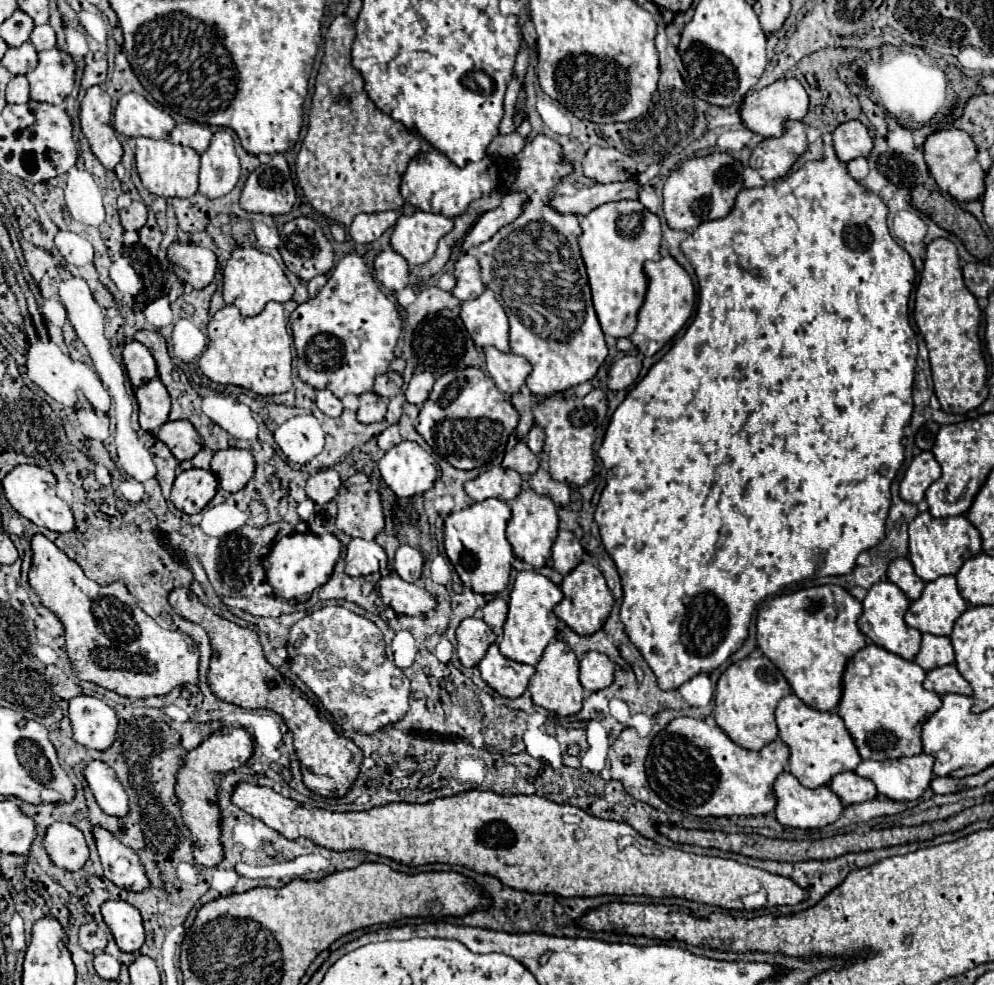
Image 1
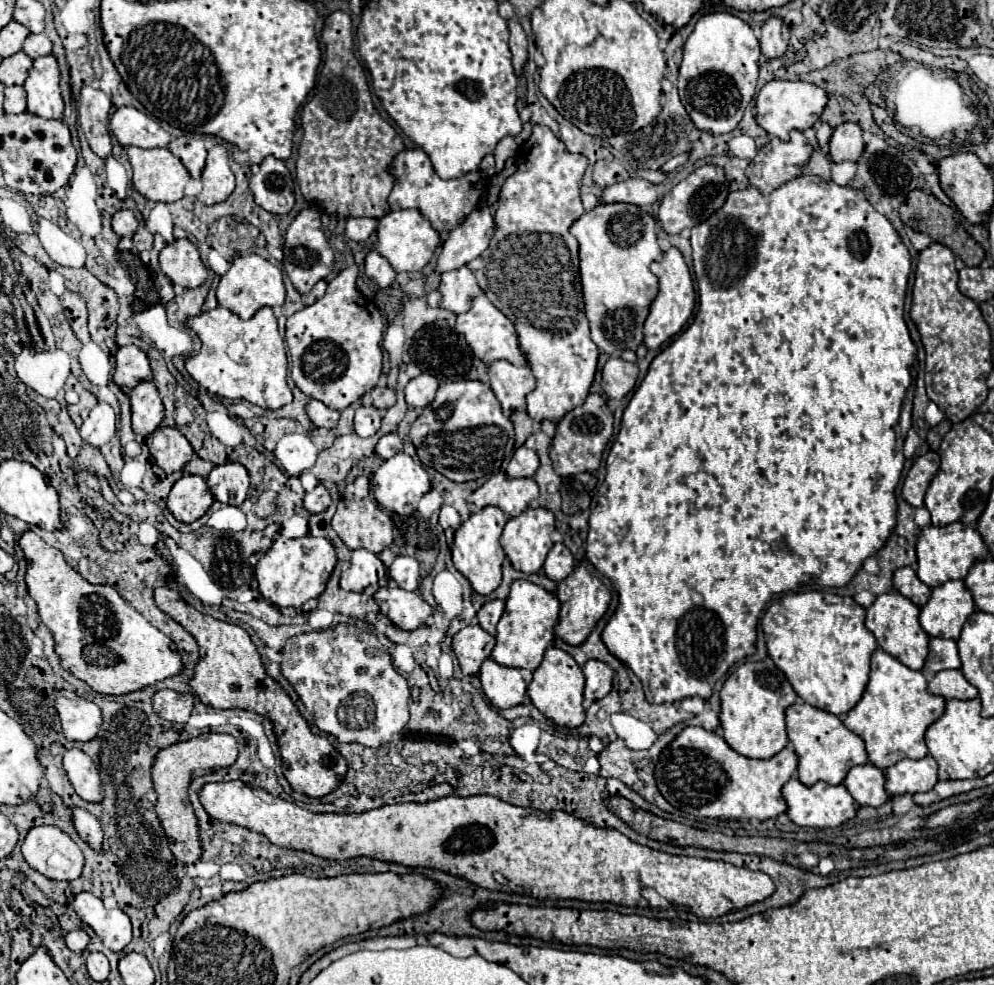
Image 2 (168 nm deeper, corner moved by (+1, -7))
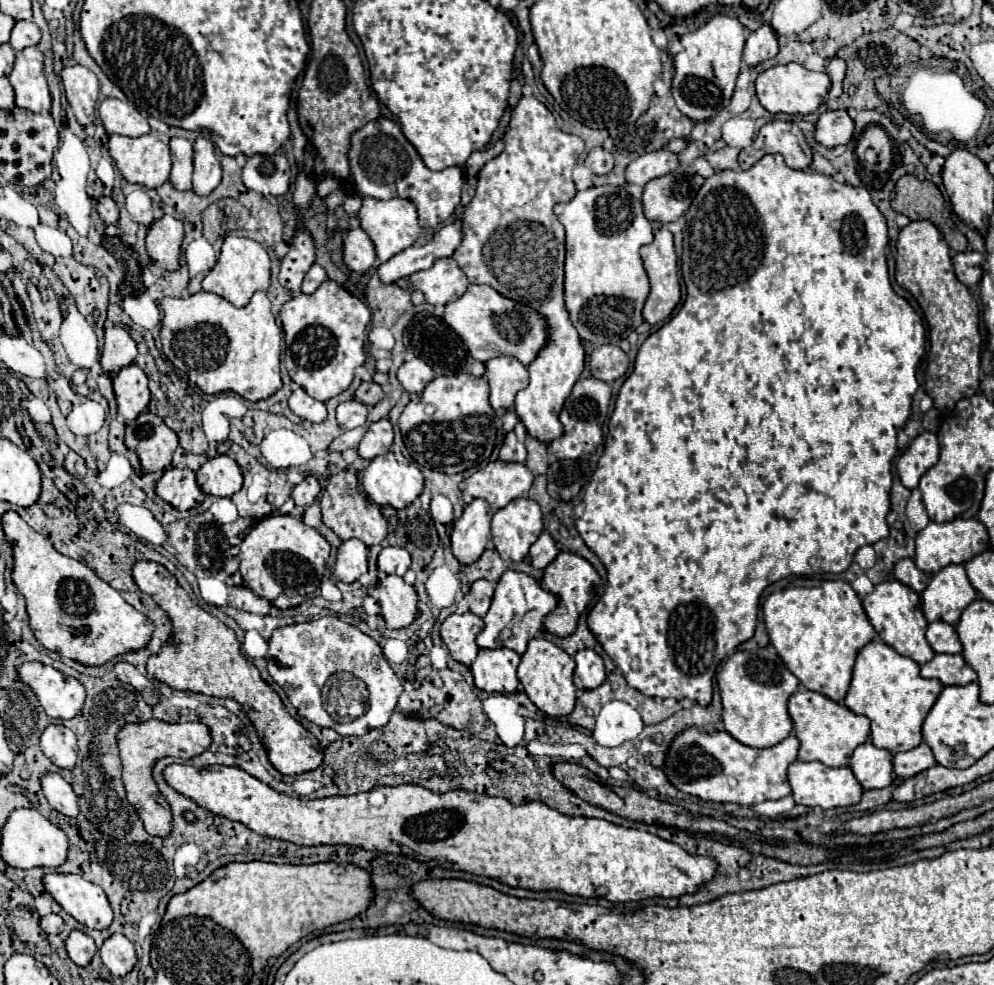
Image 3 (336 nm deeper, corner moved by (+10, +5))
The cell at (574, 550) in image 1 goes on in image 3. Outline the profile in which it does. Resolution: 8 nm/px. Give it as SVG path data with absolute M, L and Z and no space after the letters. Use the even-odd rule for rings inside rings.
M542 531L538 541L530 547L528 555L530 555L530 561L536 569L544 569L548 563L554 561L554 557L558 555L558 547L548 531Z

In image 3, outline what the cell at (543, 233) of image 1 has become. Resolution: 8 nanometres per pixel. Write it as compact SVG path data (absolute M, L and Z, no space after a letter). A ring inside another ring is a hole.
M534 95L522 97L512 109L502 141L504 151L478 173L476 195L464 209L462 241L452 259L470 283L486 283L546 317L550 341L528 365L530 383L516 395L516 415L530 437L552 443L564 435L558 415L584 369L584 349L564 309L564 227L552 207L576 195L572 169L584 141L560 131L554 115Z

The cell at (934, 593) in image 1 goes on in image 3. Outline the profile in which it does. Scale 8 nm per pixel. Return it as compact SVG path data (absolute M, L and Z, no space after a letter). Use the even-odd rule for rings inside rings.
M948 565L932 577L926 591L920 595L920 601L922 611L930 623L946 621L956 625L962 611L976 597L978 593L970 585L964 565Z

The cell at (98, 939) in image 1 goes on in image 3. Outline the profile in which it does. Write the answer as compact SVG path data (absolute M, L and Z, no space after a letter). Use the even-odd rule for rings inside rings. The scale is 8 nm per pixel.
M44 915L40 917L40 929L46 933L46 935L56 935L62 931L62 917L60 915Z

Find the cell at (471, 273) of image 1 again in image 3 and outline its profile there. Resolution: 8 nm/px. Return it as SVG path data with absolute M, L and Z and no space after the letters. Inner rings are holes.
M452 257L436 259L430 269L410 275L408 281L414 289L422 291L432 305L446 305L458 299L470 285Z

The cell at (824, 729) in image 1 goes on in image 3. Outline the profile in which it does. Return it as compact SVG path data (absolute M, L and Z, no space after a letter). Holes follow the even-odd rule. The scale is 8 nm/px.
M796 691L788 701L788 711L794 721L794 735L800 739L800 761L822 761L828 767L844 767L850 763L852 751L870 737L870 719L852 713L816 691Z

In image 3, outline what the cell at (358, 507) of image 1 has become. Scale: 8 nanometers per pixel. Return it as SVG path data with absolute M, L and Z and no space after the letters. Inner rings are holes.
M348 469L338 471L328 477L328 485L322 491L320 507L322 507L324 525L330 527L342 541L356 537L364 545L372 547L372 545L382 543L388 535L388 523L386 523L384 515L380 513L380 507L370 503L370 499L358 487L358 477L354 473L350 473Z

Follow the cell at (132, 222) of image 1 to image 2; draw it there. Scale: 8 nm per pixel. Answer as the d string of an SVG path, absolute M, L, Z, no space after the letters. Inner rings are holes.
M121 209L113 215L113 231L119 235L119 237L133 237L133 233L137 231L139 227L139 221L135 217L133 211L129 209Z

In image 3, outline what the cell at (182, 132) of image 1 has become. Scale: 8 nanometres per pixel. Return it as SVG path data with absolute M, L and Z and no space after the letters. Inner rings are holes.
M182 137L170 139L170 153L172 153L172 171L170 171L170 183L178 191L190 191L192 189L192 141Z

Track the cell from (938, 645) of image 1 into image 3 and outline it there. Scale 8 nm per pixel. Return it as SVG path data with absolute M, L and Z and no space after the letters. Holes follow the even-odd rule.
M946 621L930 623L926 631L926 639L936 653L960 653L962 651L962 643L958 639L954 625Z

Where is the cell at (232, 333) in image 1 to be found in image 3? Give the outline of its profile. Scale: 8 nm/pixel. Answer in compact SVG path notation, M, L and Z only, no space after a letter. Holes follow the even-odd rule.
M256 291L248 305L234 307L214 293L194 293L186 299L162 299L162 355L184 373L202 393L238 393L248 401L268 399L282 387L282 333L264 291Z

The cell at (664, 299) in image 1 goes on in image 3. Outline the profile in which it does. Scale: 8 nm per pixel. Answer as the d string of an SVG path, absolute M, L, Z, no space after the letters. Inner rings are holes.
M658 229L654 233L654 241L650 245L644 245L640 249L640 257L644 261L644 269L650 279L650 295L644 305L644 321L650 325L656 325L660 321L666 321L674 307L680 301L680 281L678 281L678 257L674 253L674 243L672 243L672 233L668 229Z

